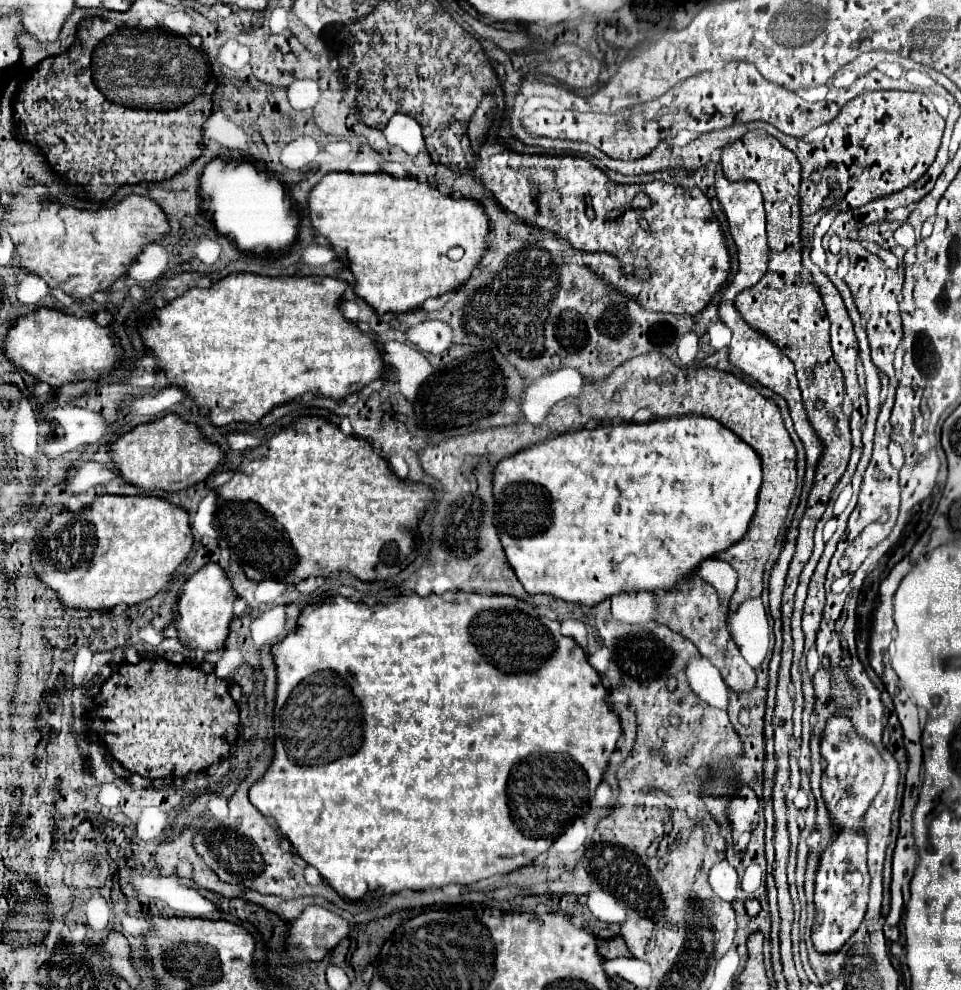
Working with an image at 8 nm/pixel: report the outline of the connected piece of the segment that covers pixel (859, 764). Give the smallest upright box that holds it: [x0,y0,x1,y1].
[812,718,886,954]

